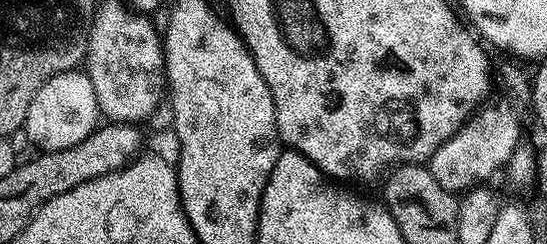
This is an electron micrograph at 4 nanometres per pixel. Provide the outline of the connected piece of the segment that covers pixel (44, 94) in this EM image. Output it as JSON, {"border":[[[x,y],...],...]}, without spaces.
{"border":[[[74,68],[54,75],[38,87],[38,95],[30,99],[30,111],[23,128],[37,150],[53,153],[82,143],[82,139],[98,128],[101,117],[98,99],[94,95],[94,83],[90,83],[87,72]]]}

